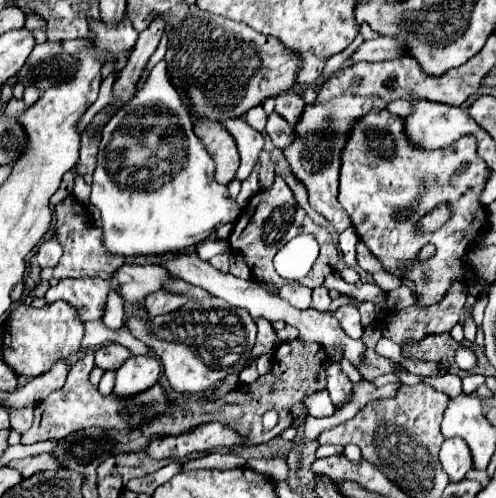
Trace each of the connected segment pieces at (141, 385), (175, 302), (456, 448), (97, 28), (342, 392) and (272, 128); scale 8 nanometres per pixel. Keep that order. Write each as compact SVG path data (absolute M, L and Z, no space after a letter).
M131 355L119 369L115 379L115 395L135 395L151 387L161 373L161 365L153 355Z
M157 291L145 299L145 311L149 317L159 317L159 315L167 315L169 311L183 307L185 303L187 301L181 299L181 295L177 297L177 295L167 293L167 291Z
M445 439L439 451L439 459L441 459L443 471L449 475L451 481L465 479L467 471L473 467L471 451L467 443L461 439Z
M123 19L117 27L105 23L91 23L91 29L93 29L93 43L97 45L97 49L107 49L111 53L133 47L139 37L129 19Z
M333 363L333 367L329 367L327 381L329 381L329 391L331 391L331 401L333 401L337 407L343 405L343 403L351 397L351 387L353 387L353 383L349 381L349 377L347 377L345 373L341 373L339 363Z
M271 113L269 115L265 131L273 139L273 143L275 143L277 149L287 149L293 143L293 139L295 139L293 129L289 127L289 123L285 123L285 119L281 119L279 113Z

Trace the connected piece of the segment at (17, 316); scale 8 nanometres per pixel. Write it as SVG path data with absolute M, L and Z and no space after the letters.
M23 301L15 305L7 321L3 325L3 361L19 375L19 377L39 377L47 373L57 361L69 361L81 349L81 339L85 333L85 323L79 319L79 309L65 303L55 301L45 307L25 305Z

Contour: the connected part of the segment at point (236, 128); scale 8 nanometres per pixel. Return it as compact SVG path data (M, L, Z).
M245 115L233 117L233 119L221 119L219 123L233 135L233 139L237 143L239 157L241 157L237 179L243 181L249 177L249 173L259 157L259 151L263 149L263 135L259 131L255 131L253 127L249 127L249 123L245 121Z

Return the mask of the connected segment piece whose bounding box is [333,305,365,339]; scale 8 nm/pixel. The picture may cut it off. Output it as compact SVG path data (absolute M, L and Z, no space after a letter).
M341 305L335 313L335 319L341 323L341 329L347 333L347 335L353 335L353 339L361 337L365 327L361 325L361 319L359 319L359 311L357 307L351 307L351 305Z

